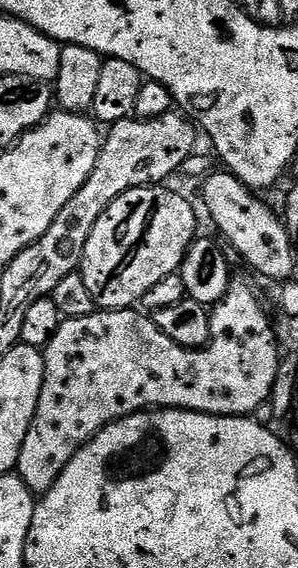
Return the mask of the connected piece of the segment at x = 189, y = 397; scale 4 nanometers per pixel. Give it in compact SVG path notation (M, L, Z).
M240 277L233 278L224 296L211 308L210 314L212 317L210 333L212 335L208 338L208 344L205 347L183 347L174 341L170 341L170 337L166 337L166 333L162 333L156 328L147 314L141 313L136 309L126 311L105 311L98 309L93 315L78 317L77 319L64 319L59 329L54 333L52 340L48 342L48 346L43 348L44 384L42 385L42 393L38 397L38 409L34 413L34 421L26 433L26 441L22 441L22 453L18 457L18 465L16 466L16 471L22 482L34 493L43 493L50 490L54 485L54 481L58 481L62 469L66 469L68 462L76 456L76 451L85 447L106 424L127 415L133 415L139 411L175 409L178 411L197 411L198 413L206 413L207 415L238 415L248 417L260 405L269 402L271 400L271 391L274 389L275 375L278 373L282 358L282 351L276 348L276 335L272 332L272 323L268 320L267 313L264 312L264 303L260 300L259 293L246 280L240 279Z

